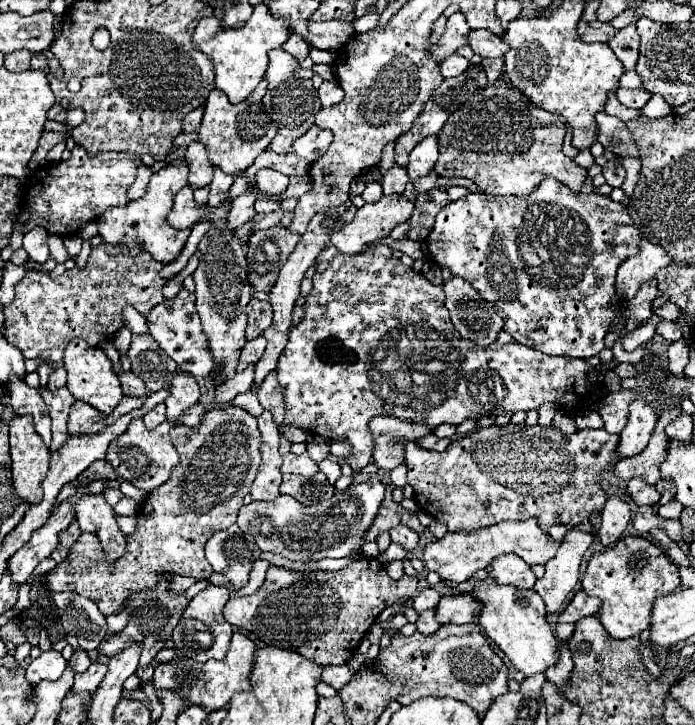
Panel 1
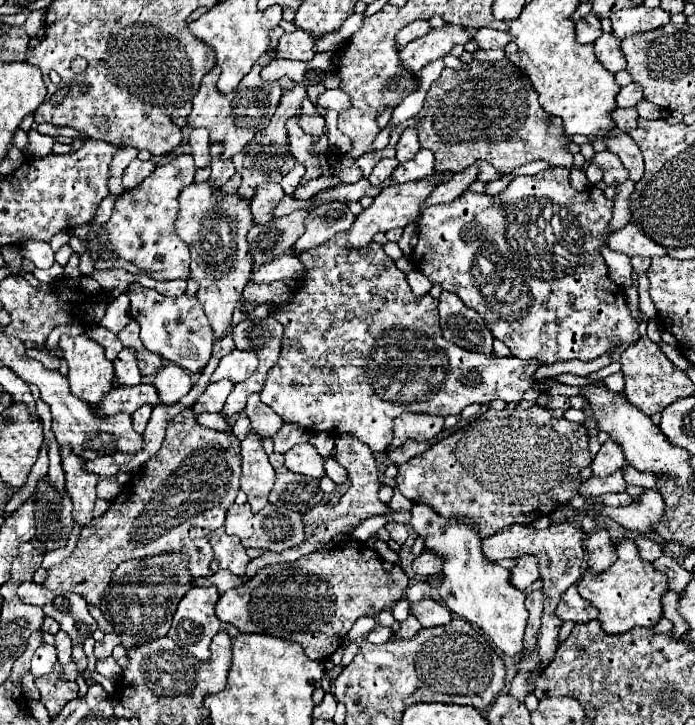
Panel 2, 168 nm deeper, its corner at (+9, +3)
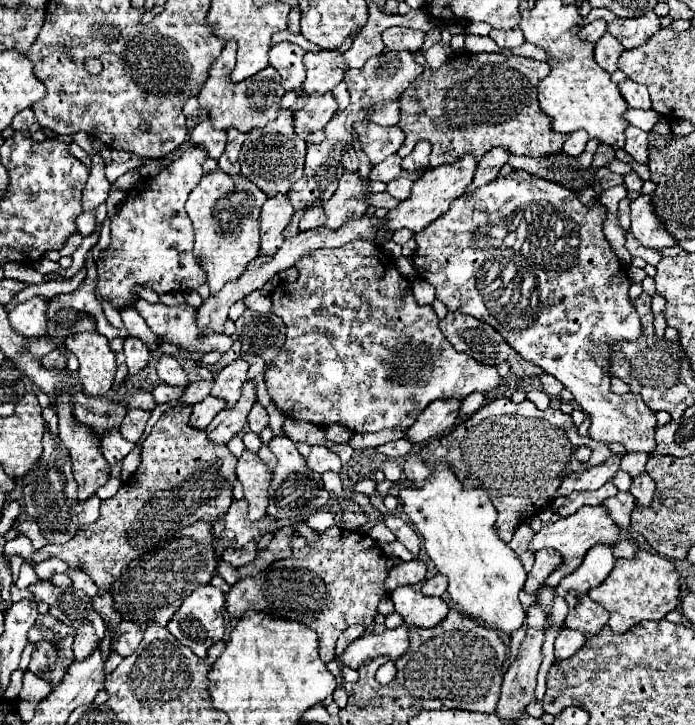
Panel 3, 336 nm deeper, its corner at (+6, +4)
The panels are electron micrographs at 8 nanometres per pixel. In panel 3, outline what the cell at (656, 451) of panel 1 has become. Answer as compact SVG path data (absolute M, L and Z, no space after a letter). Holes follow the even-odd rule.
M606 482L602 488L598 488L598 490L594 490L594 492L574 492L574 494L570 494L566 500L564 500L564 504L558 508L558 510L554 510L558 516L562 516L562 518L566 518L566 516L570 516L570 514L574 514L578 508L582 508L582 506L600 506L606 498L610 498L610 496L616 496L618 494L618 488L612 484L612 482Z

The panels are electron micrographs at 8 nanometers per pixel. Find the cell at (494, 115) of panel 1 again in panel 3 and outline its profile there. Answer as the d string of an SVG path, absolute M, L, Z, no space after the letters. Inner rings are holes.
M418 50L414 56L416 56L416 62L424 68L424 72L400 96L398 126L406 132L406 140L396 152L400 158L408 156L420 140L426 140L432 144L430 164L436 168L442 164L456 162L464 154L472 154L476 160L480 160L494 146L504 146L514 156L532 156L532 158L562 152L562 144L566 136L552 130L550 118L538 108L538 100L536 100L536 86L542 78L550 74L550 64L536 62L532 58L522 58L522 56L456 52L438 70L430 70L424 58L424 50Z

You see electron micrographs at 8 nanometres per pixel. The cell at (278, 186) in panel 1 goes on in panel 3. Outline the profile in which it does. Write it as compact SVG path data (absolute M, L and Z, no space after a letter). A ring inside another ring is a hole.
M280 194L274 198L268 198L262 206L260 216L260 254L274 256L274 252L282 246L282 230L288 226L294 210L288 200L288 196Z

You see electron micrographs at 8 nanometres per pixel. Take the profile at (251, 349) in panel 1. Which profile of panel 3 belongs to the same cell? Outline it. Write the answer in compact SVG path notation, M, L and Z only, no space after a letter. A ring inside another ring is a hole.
M242 358L230 362L222 372L216 374L210 394L222 398L226 402L226 408L232 408L240 398L240 390L246 382L246 372L248 372L248 362L244 362Z

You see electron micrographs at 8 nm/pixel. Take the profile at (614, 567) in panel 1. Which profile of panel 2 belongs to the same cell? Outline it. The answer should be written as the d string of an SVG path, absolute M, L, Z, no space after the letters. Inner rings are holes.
M623 539L615 547L617 559L603 573L591 573L589 569L579 581L579 593L599 609L599 623L605 633L619 635L633 627L653 627L661 619L661 595L667 591L667 575L657 571L651 561L639 557L639 549L633 539Z

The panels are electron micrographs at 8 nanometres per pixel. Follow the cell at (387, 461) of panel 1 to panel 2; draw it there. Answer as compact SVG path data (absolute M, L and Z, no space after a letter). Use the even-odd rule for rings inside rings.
M403 413L401 417L397 417L393 421L393 441L387 447L385 455L403 445L407 439L417 439L417 441L425 441L425 439L433 439L435 435L441 433L443 429L443 417L435 417L435 415L415 415L415 413Z

